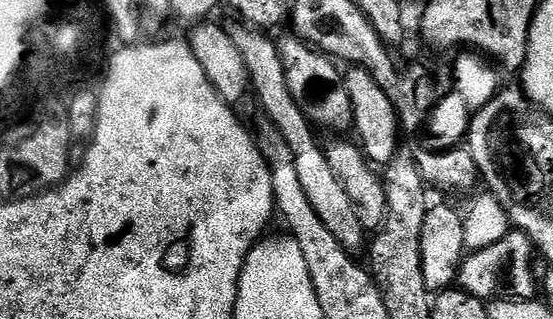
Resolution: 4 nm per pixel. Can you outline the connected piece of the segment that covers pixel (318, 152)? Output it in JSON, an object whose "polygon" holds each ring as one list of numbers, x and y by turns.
{"polygon":[[252,27,232,30,235,47,239,47,239,55,243,55,243,63,249,72,249,84,252,92,257,92,257,101,265,108,264,116,287,139,287,147,291,147,291,159,295,163,295,171,299,174,299,183,307,195,311,207,315,207,315,215,323,219,323,227,339,239,341,246,350,255,364,250,367,245,367,230,359,223,359,215,355,215,355,203,351,203,351,195,343,191,343,183,331,171,331,163,327,163,327,155,322,142,317,142,318,134,315,126,305,112,295,103,291,91,287,91,287,75,283,71,283,59,276,40,272,41,268,32]]}

